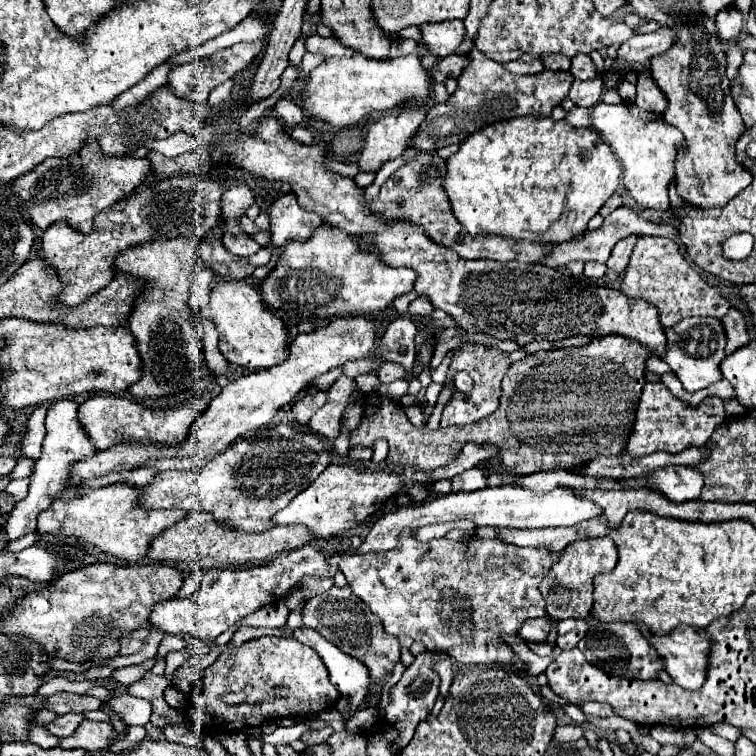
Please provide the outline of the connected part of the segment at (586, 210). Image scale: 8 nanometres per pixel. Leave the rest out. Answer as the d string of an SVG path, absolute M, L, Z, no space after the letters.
M521 116L521 118L509 118L501 120L495 124L489 124L471 136L467 136L459 152L447 158L447 174L445 174L445 192L451 204L451 210L455 218L467 228L471 236L487 236L487 234L497 234L497 236L513 236L513 240L541 240L541 242L567 242L575 234L583 234L587 230L587 222L601 210L601 206L609 200L609 196L617 190L621 180L621 164L617 164L617 158L613 156L613 150L605 140L601 140L599 132L591 128L575 128L567 124L565 120L555 122L553 118L543 118L543 116Z

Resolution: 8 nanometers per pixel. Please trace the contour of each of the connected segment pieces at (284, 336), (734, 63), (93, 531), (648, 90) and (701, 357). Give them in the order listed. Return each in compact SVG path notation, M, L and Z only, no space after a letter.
M217 282L211 290L211 302L203 310L217 326L219 350L227 362L249 368L265 370L281 364L289 356L289 330L283 320L273 314L261 300L261 294L247 282Z
M729 42L729 56L727 56L727 76L729 76L729 80L733 80L737 76L737 70L739 70L741 64L743 64L743 50L735 42Z
M119 482L103 488L83 488L83 496L75 500L53 500L53 504L39 514L37 530L45 534L47 540L53 540L57 536L73 536L81 544L93 544L99 546L103 552L127 560L127 562L139 562L147 556L147 550L151 546L151 540L177 524L179 520L187 518L189 514L181 510L147 510L139 506L141 490Z
M639 72L639 80L637 80L635 104L647 112L653 112L653 114L661 114L667 108L667 100L665 100L663 92L657 88L655 80L641 72Z
M685 318L667 328L665 336L667 350L659 358L669 364L671 372L681 380L687 392L703 390L723 378L719 364L725 356L725 332L721 332L721 322L717 318Z

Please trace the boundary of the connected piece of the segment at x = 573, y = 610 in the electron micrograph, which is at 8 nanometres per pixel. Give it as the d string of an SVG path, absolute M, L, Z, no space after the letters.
M609 536L577 540L569 544L539 584L539 590L547 600L545 606L547 614L557 622L565 618L589 618L589 612L593 608L593 578L595 574L611 572L615 564L617 564L617 548Z

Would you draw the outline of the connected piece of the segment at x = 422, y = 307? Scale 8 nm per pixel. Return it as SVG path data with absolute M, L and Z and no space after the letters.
M420 296L409 305L408 312L414 317L425 317L434 311L435 307L427 298Z

